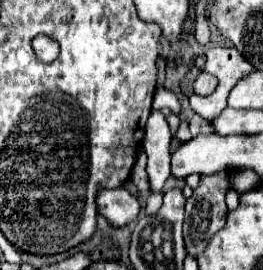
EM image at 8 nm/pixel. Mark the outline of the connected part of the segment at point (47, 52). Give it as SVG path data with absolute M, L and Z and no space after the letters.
M36 36L32 40L32 48L42 62L52 62L58 56L58 44L48 36Z

